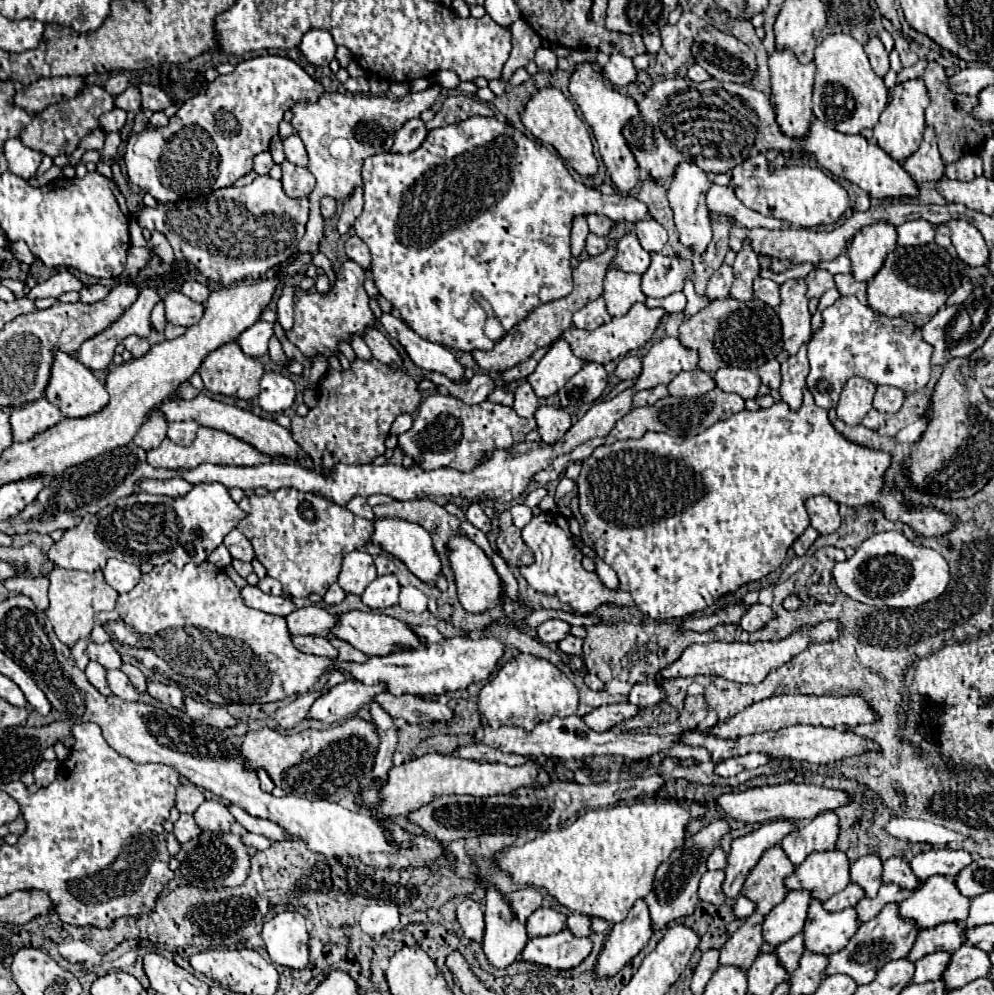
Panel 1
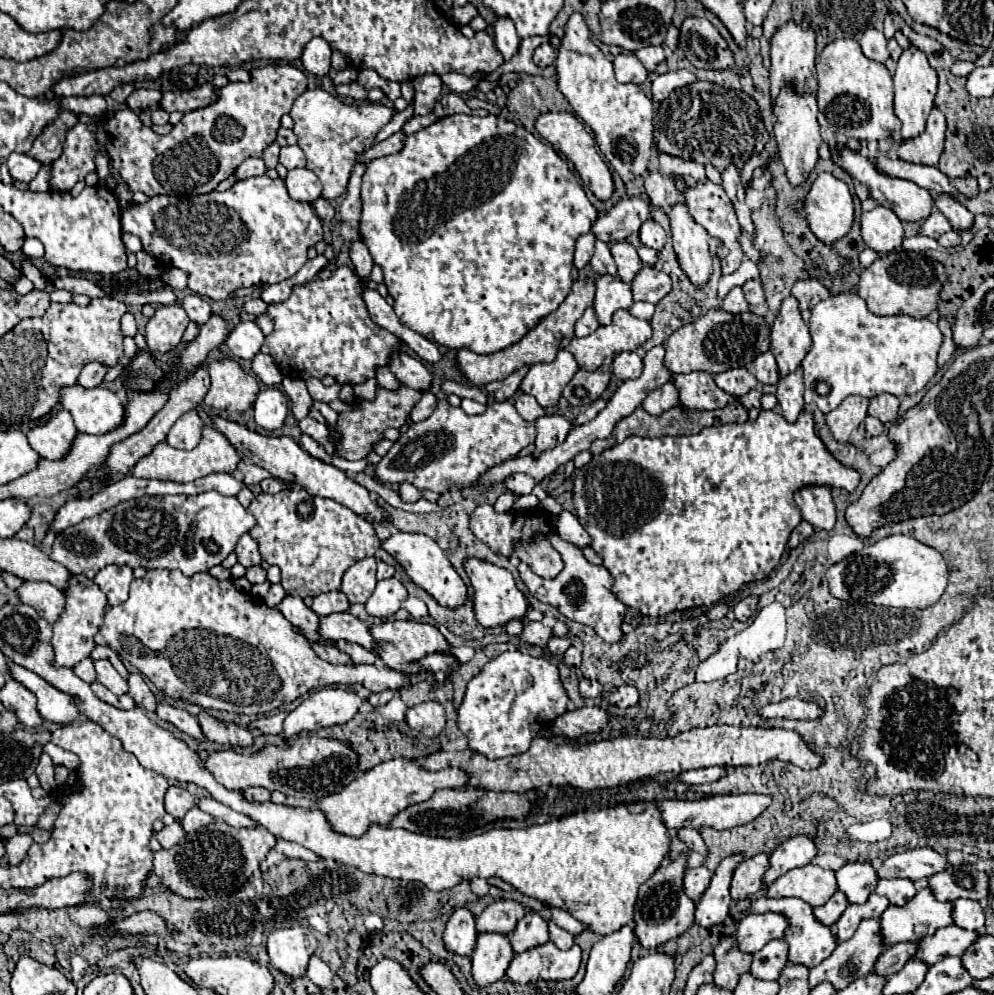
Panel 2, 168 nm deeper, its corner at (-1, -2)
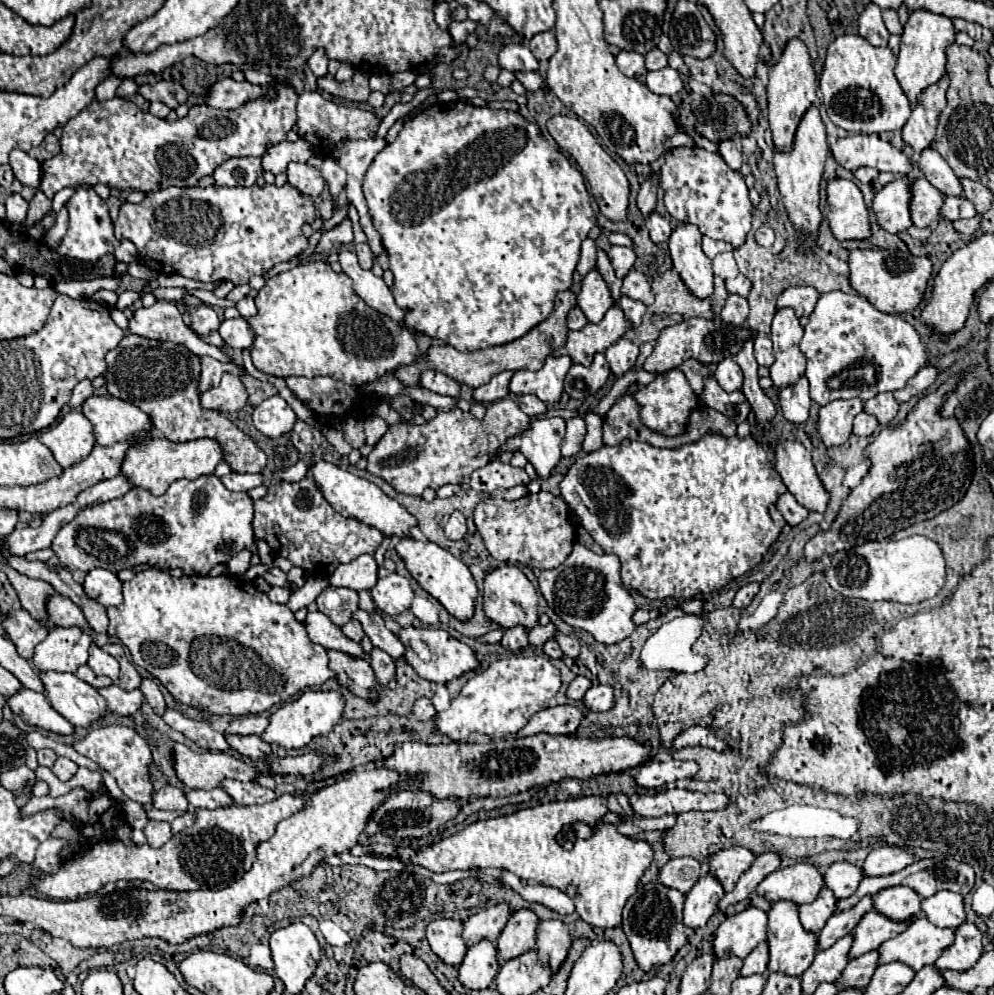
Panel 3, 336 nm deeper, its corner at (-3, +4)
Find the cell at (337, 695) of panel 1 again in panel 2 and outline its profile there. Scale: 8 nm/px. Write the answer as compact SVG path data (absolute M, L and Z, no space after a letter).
M340 687L316 691L286 715L282 739L288 741L302 731L318 731L322 727L342 725L356 715L360 705L362 699L356 693Z

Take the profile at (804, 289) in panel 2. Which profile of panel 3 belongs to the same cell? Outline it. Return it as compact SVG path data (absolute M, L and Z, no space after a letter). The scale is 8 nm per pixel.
M794 285L788 287L780 297L778 297L778 309L780 307L792 307L798 317L810 315L814 311L814 305L818 301L820 293L814 291L810 285Z

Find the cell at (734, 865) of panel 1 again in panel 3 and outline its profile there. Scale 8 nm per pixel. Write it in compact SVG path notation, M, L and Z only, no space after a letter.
M714 875L700 877L698 883L686 893L684 903L684 925L686 927L704 927L708 919L718 911L718 901L724 895L724 887L714 879Z

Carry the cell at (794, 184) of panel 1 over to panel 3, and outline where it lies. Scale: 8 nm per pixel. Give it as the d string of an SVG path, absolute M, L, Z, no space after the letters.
M840 177L828 181L826 197L826 217L836 239L866 239L870 235L868 209L852 181Z

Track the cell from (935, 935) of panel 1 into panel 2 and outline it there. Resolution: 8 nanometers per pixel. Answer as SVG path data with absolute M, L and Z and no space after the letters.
M900 943L900 945L890 945L874 963L874 973L882 977L890 977L892 973L898 973L904 963L912 957L912 949L916 949L916 943Z

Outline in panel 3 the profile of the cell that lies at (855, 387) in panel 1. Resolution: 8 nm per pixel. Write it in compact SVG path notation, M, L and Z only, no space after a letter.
M854 397L848 401L832 401L820 407L818 433L826 447L836 447L848 441L852 435L852 421L858 413L864 411L864 401Z

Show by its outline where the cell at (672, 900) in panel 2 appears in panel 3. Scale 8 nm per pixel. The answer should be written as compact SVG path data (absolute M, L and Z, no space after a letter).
M652 881L642 885L628 901L622 913L622 929L630 941L632 953L638 965L644 971L650 971L656 965L670 963L680 947L686 943L686 927L682 923L682 907L684 893L674 891L670 887L662 887L662 883Z

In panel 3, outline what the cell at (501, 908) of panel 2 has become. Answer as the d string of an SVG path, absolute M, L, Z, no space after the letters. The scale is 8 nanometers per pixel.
M496 903L492 907L486 907L474 915L470 915L464 921L464 941L466 945L474 945L480 939L496 941L502 933L502 927L508 923L512 911L506 903Z

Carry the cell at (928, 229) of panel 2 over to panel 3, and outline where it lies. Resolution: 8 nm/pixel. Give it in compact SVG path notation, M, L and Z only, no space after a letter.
M946 197L944 199L944 205L942 205L942 211L940 211L942 219L954 223L958 219L970 219L976 215L976 209L974 205L968 201L968 199L958 199L958 197Z

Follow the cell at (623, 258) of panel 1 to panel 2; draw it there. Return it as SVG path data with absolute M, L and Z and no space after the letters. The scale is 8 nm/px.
M620 241L620 243L614 243L610 247L610 251L612 251L612 257L616 261L620 281L632 283L636 273L642 269L642 261L640 261L640 257L636 253L636 247L632 243L628 243L628 241Z

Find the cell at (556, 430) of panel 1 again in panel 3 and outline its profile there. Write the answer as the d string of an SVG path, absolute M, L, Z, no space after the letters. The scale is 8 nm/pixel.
M544 417L532 421L530 431L516 435L500 447L500 451L520 451L536 469L540 479L534 479L528 489L530 493L540 491L540 483L550 477L550 471L560 461L560 443L564 439L566 421L562 417Z

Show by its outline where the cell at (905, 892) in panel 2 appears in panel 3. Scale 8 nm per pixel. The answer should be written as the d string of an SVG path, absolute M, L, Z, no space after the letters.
M888 887L874 895L874 909L894 921L906 921L920 915L920 895L910 887Z

